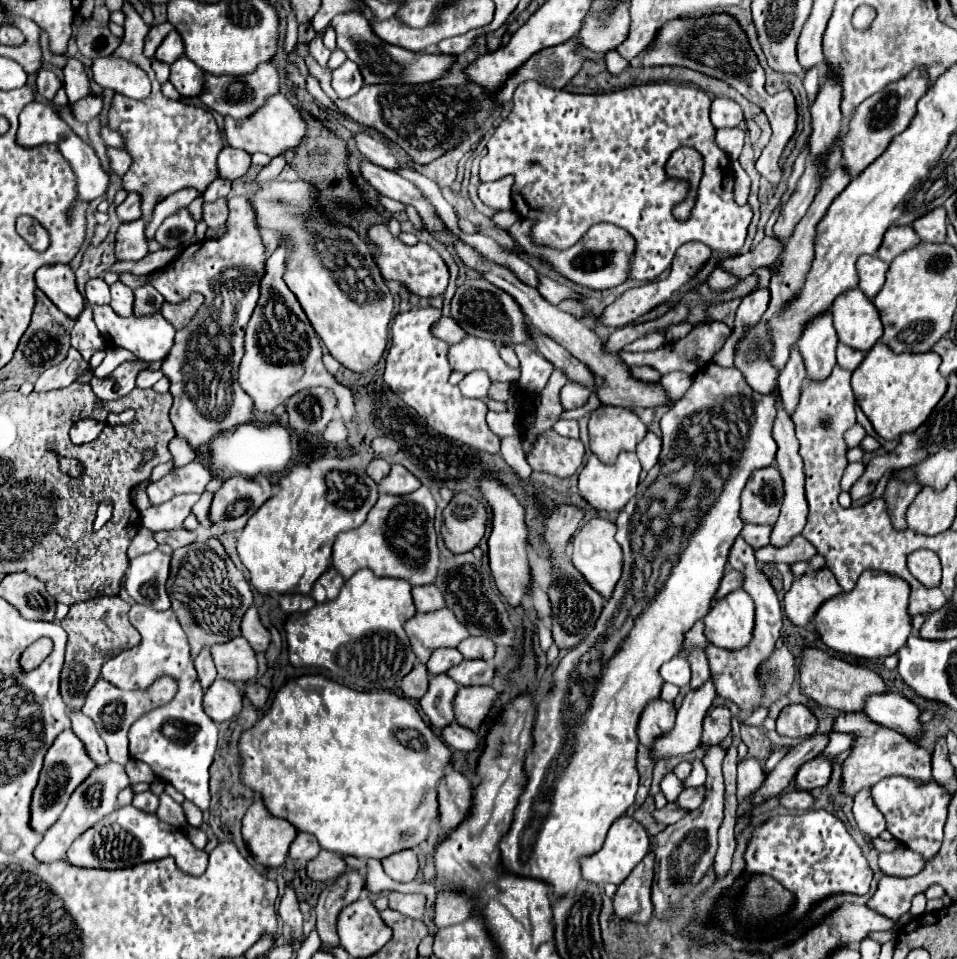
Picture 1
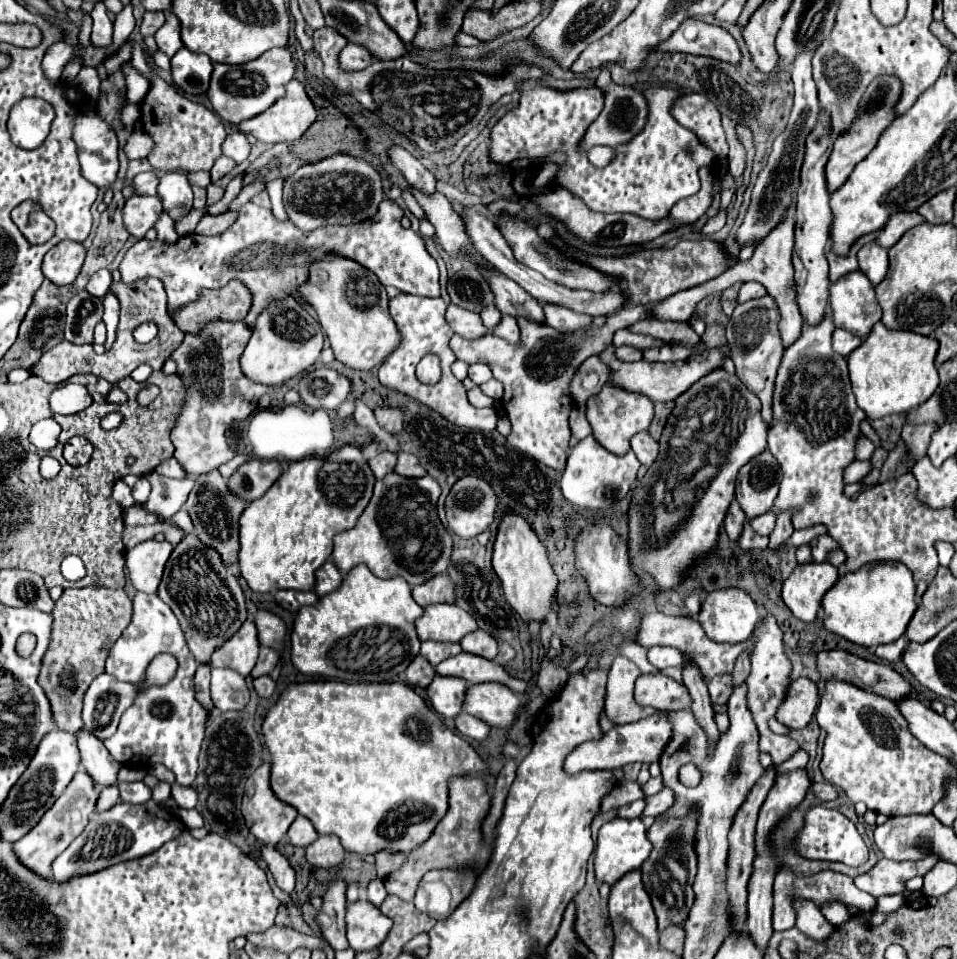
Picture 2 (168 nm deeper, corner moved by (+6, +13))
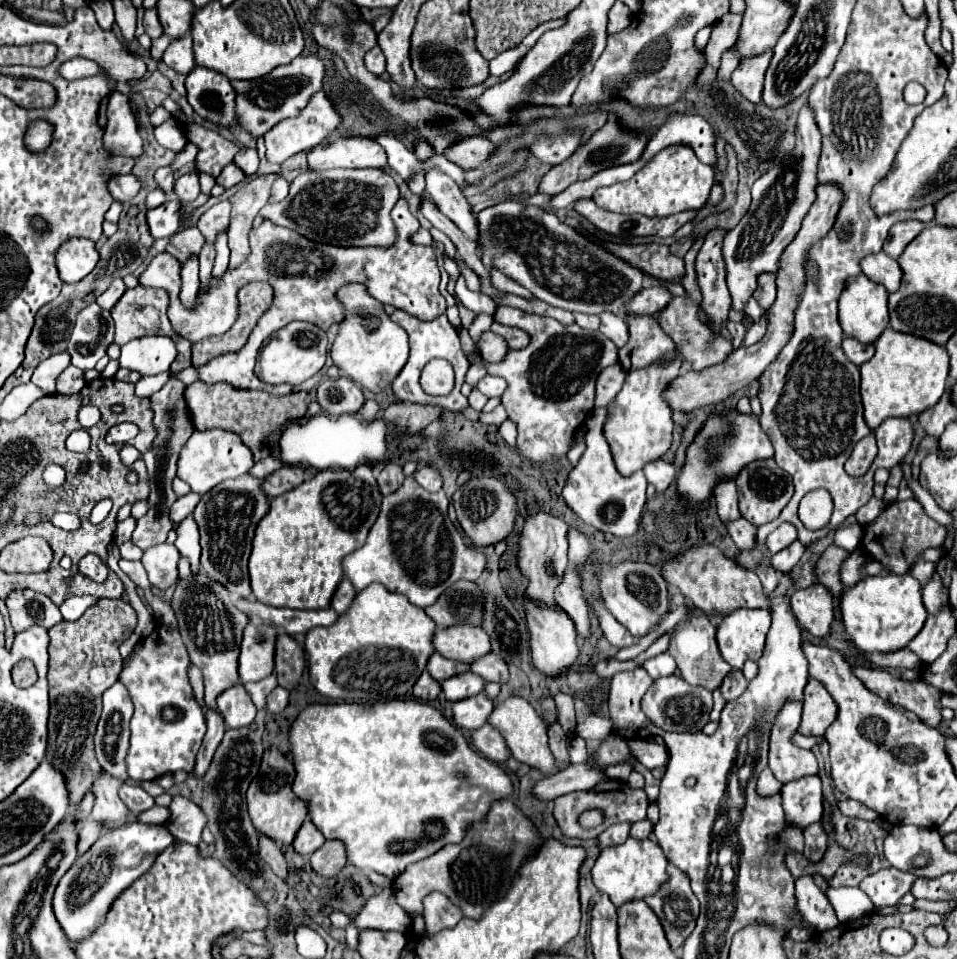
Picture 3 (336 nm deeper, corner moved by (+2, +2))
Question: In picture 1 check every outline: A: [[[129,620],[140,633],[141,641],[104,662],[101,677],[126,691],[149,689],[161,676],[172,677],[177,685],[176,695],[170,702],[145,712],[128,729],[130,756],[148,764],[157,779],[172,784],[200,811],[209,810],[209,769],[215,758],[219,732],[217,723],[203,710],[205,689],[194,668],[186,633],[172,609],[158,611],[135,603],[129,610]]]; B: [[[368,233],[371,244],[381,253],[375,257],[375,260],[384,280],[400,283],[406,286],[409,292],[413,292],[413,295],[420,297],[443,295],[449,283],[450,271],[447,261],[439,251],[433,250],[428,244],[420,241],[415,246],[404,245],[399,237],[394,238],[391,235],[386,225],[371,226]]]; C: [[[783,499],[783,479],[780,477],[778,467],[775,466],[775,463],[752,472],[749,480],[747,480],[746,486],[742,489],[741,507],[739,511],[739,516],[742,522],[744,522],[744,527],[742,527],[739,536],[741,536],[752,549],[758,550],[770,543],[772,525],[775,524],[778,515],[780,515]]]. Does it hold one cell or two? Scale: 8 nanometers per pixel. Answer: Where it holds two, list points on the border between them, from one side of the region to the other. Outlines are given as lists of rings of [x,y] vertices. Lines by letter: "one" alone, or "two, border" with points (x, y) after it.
A: one
B: one
C: two, border (744, 523), (758, 524), (771, 525)

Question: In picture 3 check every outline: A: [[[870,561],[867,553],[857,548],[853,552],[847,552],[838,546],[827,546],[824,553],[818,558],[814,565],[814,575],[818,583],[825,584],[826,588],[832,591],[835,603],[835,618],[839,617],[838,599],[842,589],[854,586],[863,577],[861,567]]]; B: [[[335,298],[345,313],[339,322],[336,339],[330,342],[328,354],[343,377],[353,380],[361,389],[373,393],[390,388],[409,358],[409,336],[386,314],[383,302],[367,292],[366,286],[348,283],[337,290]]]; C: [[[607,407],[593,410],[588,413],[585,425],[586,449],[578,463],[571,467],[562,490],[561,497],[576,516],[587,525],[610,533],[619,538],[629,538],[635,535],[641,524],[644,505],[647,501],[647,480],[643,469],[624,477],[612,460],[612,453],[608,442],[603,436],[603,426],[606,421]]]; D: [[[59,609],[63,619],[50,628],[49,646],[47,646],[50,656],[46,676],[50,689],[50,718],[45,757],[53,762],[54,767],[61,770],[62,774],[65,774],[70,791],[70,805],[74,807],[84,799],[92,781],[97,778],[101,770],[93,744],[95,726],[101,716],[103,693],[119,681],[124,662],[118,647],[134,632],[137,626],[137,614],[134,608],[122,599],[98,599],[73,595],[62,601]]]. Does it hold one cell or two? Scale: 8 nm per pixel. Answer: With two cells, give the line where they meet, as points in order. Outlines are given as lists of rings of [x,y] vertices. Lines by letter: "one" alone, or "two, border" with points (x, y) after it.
A: two, border (849, 553), (838, 568), (838, 577), (844, 587)
B: one
C: one
D: two, border (99, 599), (91, 604), (75, 620), (63, 619)

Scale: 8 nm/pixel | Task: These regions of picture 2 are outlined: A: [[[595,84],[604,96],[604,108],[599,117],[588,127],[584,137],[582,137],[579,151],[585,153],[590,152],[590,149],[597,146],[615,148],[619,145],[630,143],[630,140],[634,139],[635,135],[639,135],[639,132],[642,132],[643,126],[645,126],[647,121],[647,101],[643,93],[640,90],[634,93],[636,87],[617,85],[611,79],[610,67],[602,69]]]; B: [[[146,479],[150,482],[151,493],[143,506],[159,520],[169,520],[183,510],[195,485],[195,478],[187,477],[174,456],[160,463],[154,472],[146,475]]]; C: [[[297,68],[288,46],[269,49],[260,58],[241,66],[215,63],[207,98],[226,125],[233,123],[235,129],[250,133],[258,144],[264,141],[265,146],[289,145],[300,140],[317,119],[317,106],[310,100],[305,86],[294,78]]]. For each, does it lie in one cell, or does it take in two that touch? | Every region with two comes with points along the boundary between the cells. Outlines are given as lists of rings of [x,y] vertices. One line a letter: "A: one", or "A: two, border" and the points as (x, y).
A: one
B: two, border (155, 471), (174, 478), (186, 477)
C: two, border (294, 78), (285, 86), (284, 95), (258, 114), (241, 122), (235, 128)

